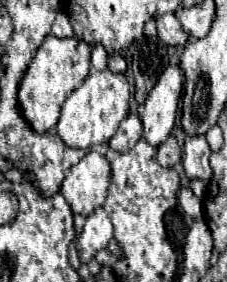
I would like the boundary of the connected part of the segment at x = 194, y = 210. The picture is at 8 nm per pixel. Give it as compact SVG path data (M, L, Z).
M181 188L181 192L179 192L179 204L181 204L181 208L189 216L203 218L203 202L189 188Z

